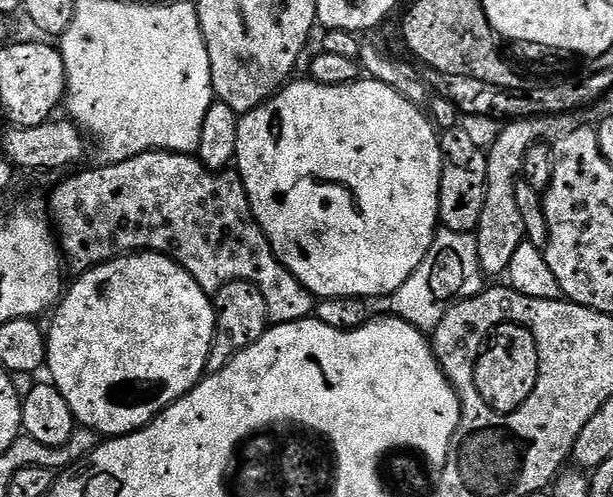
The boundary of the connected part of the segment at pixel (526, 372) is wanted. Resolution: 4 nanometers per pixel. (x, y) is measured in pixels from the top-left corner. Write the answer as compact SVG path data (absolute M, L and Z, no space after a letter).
M516 323L496 327L475 364L475 385L482 400L496 413L513 413L533 393L539 377L540 351L534 336Z

